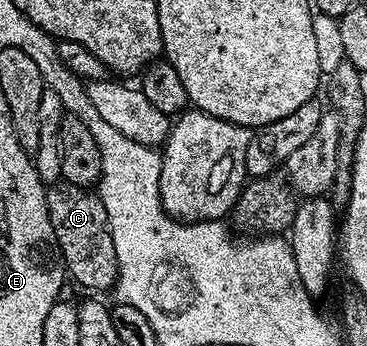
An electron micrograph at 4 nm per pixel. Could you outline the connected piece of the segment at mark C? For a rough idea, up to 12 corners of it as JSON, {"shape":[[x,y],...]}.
{"shape":[[46,188],[71,280],[102,293],[118,281],[108,213],[93,190]]}

